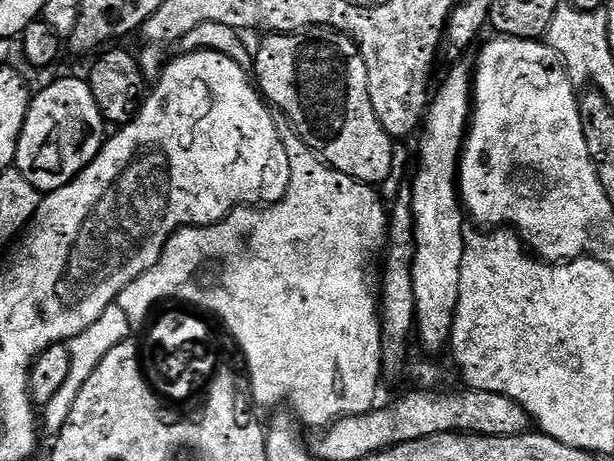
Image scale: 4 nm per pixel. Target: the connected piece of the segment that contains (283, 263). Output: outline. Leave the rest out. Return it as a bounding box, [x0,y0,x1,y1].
[40,132,388,436]

